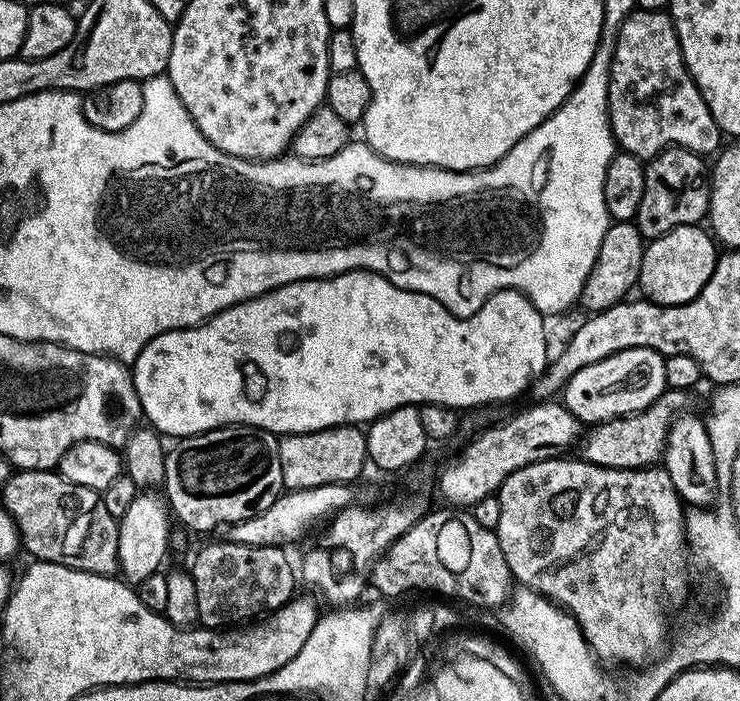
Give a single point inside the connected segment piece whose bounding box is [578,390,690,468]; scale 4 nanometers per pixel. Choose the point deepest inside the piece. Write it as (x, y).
(636, 441)

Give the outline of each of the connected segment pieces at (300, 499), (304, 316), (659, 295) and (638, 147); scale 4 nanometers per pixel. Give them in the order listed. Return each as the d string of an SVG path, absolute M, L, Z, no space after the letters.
M327 484L317 488L302 488L285 491L264 512L254 518L243 520L227 529L227 539L233 544L254 544L257 546L284 546L287 540L296 540L300 536L300 528L307 526L311 520L324 520L341 512L353 503L351 487L348 484Z
M343 272L337 276L325 276L322 280L299 280L286 286L278 286L258 298L250 298L230 306L193 328L179 328L166 334L158 334L158 338L154 338L141 350L130 371L134 390L138 390L143 419L165 437L196 436L200 432L229 426L261 428L277 434L317 432L323 428L337 428L339 424L367 426L390 410L398 410L407 404L441 404L465 410L464 408L480 408L483 404L500 404L503 400L512 400L515 396L522 395L523 392L525 395L550 363L544 323L545 317L529 302L528 297L512 288L496 292L474 315L461 318L446 310L442 302L421 292L394 286L376 272Z
M695 224L678 226L656 240L647 241L642 258L638 288L653 304L689 304L710 282L718 255L718 244L703 227Z
M642 8L633 10L622 22L612 55L612 73L608 83L608 117L617 149L634 154L645 162L665 148L673 146L688 148L701 154L712 151L715 153L721 147L722 133L714 122L694 78L688 73L671 15L664 10L655 12L652 8Z

